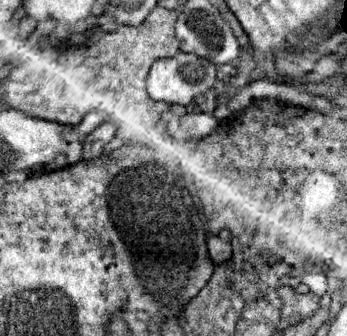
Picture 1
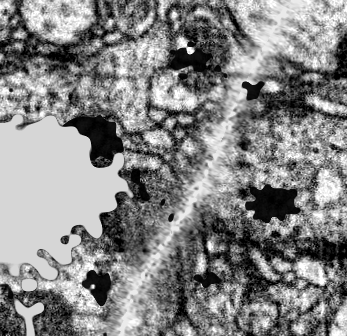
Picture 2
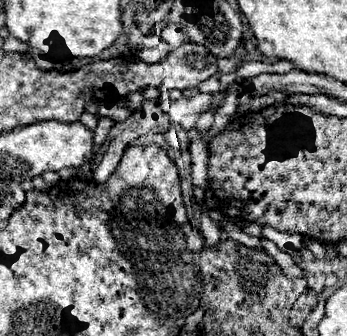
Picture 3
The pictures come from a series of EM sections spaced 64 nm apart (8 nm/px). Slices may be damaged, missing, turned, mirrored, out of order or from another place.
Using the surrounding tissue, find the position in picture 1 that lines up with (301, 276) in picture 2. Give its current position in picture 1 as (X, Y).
(302, 281)

